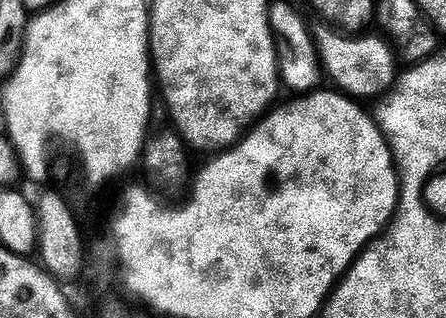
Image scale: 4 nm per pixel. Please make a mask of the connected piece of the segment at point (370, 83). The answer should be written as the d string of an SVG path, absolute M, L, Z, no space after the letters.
M330 24L319 25L323 26L316 25L313 30L316 45L319 48L319 58L323 61L326 77L332 78L336 82L332 83L342 93L356 100L375 97L378 99L396 85L394 54L396 51L386 37L378 33L371 34L372 32L364 33L362 36L352 36Z

